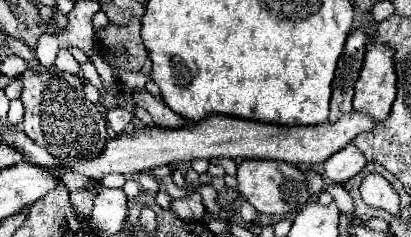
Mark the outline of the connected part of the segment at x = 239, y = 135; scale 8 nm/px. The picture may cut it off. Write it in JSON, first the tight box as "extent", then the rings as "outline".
{"extent":[61,112,375,180],"outline":[[[351,112],[341,116],[335,124],[325,122],[319,126],[281,126],[281,124],[263,124],[255,120],[209,114],[207,118],[187,124],[181,128],[159,128],[159,126],[143,126],[135,128],[133,134],[119,134],[117,138],[109,138],[103,152],[95,158],[85,160],[61,160],[65,170],[83,174],[93,180],[103,180],[107,174],[139,174],[153,170],[161,164],[179,164],[183,160],[195,158],[263,158],[263,160],[283,160],[291,164],[321,164],[335,152],[343,150],[347,144],[355,140],[355,136],[363,132],[371,132],[375,128],[375,118],[363,112]]]}

